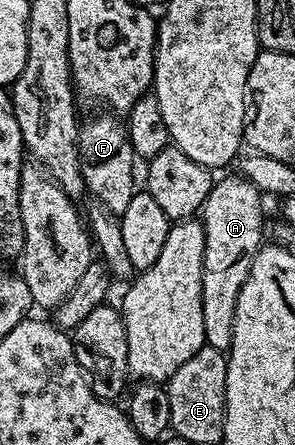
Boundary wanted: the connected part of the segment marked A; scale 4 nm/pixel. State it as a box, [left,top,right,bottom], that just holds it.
[200,175,264,351]

